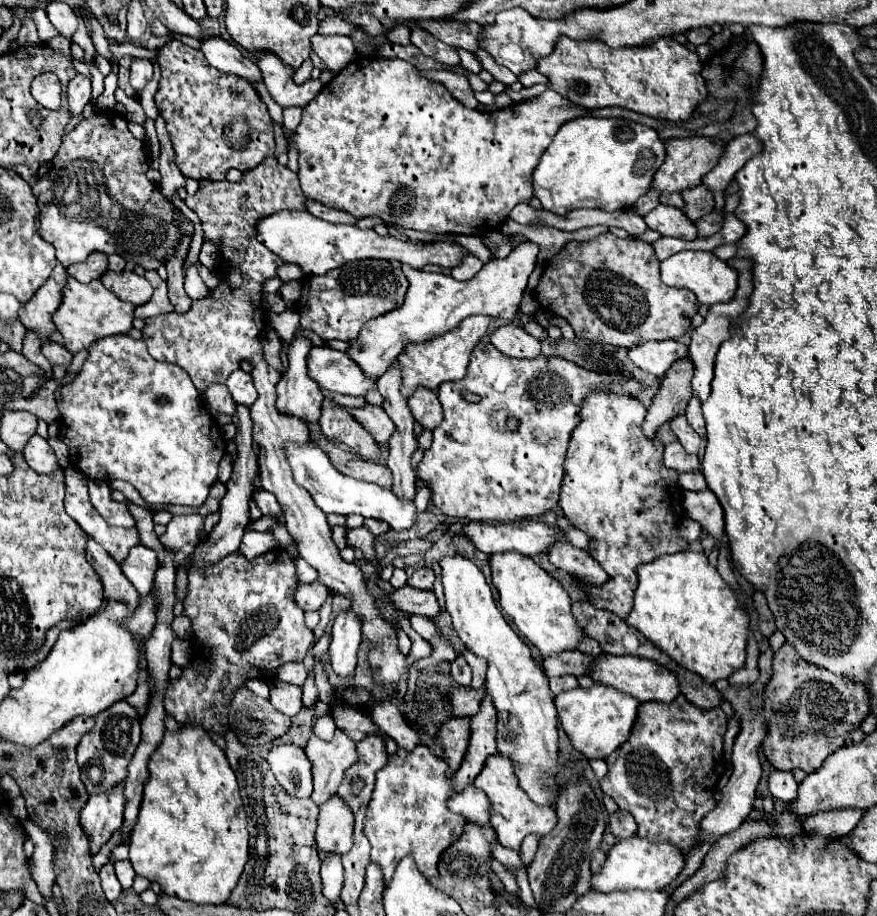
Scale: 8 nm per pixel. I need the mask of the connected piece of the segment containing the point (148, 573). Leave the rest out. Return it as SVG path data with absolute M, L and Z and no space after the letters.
M136 545L122 561L120 569L126 579L136 587L140 597L144 597L154 587L154 573L158 569L156 553L144 545Z

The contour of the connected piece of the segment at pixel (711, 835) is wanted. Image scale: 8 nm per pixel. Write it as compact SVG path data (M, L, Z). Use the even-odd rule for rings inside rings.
M728 687L726 699L732 703L734 711L742 717L742 731L736 737L734 753L732 753L734 773L732 773L730 781L726 783L726 787L722 789L722 799L718 801L716 809L712 809L710 813L704 815L696 845L700 845L702 841L716 841L718 837L738 829L746 821L748 813L752 811L752 803L756 799L756 785L758 785L760 775L762 775L762 767L760 767L760 761L758 761L758 747L762 743L762 737L766 737L766 727L762 723L762 695L754 697L750 693L750 689L734 691L732 687Z

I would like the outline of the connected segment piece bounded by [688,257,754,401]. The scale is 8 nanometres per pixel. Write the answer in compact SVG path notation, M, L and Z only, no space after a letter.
M732 257L728 261L728 265L738 271L738 289L736 289L736 295L728 303L718 303L714 307L710 307L708 315L704 317L704 323L692 331L692 341L690 341L690 347L688 347L688 351L690 351L688 355L690 355L690 359L694 363L694 369L696 369L694 371L694 379L692 379L692 387L694 387L694 395L698 395L700 401L706 401L706 397L710 395L710 381L714 379L714 359L716 359L718 347L730 337L732 319L728 321L726 317L740 317L744 313L744 309L748 307L748 299L750 299L750 293L754 289L754 285L752 285L752 261L750 259Z

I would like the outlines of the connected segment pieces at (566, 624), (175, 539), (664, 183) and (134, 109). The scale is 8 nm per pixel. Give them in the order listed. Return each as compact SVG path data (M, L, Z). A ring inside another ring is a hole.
M514 551L492 553L490 569L492 569L492 583L500 593L502 609L512 617L518 631L534 647L538 647L542 657L548 657L566 649L576 649L580 639L586 637L578 629L570 613L568 593L562 589L562 585L556 579L552 579L542 567L538 567L532 557L524 557Z
M174 515L166 527L166 533L160 537L162 545L174 551L176 567L188 559L198 545L198 531L204 527L202 515Z
M682 137L682 139L668 139L666 141L666 161L654 175L652 187L658 187L660 193L672 193L672 191L684 191L692 189L702 181L702 177L716 165L720 155L724 153L724 147L712 141L714 137Z
M119 87L115 90L117 102L122 103L126 108L126 119L130 122L140 124L145 127L145 112L135 98L129 98Z

